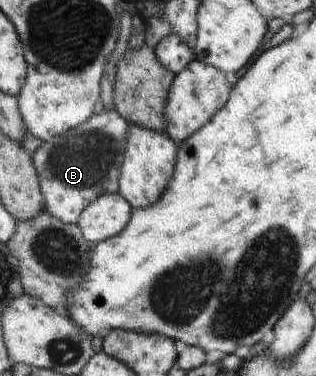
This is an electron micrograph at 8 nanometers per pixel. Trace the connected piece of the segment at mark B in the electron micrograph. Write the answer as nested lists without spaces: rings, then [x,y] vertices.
[[[113,108],[111,111],[103,110],[91,115],[81,123],[81,127],[69,129],[49,141],[43,142],[29,131],[25,133],[22,146],[31,155],[40,178],[47,213],[63,223],[77,224],[83,209],[89,203],[99,199],[101,195],[118,193],[117,181],[125,157],[129,125]]]

